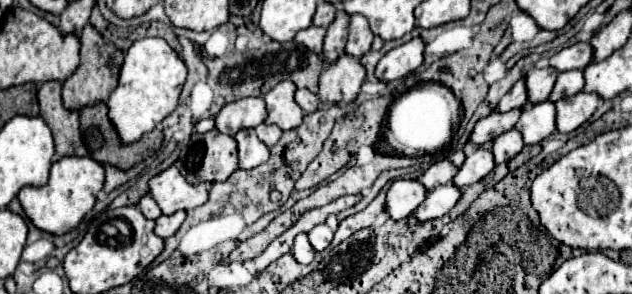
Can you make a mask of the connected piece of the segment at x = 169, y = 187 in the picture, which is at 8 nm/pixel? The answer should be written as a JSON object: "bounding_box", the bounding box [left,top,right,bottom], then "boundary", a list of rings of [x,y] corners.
{"bounding_box":[150,165,208,215],"boundary":[[[172,165],[150,179],[150,195],[156,199],[164,215],[172,215],[178,209],[190,211],[194,207],[204,205],[208,201],[208,185],[190,185]]]}

